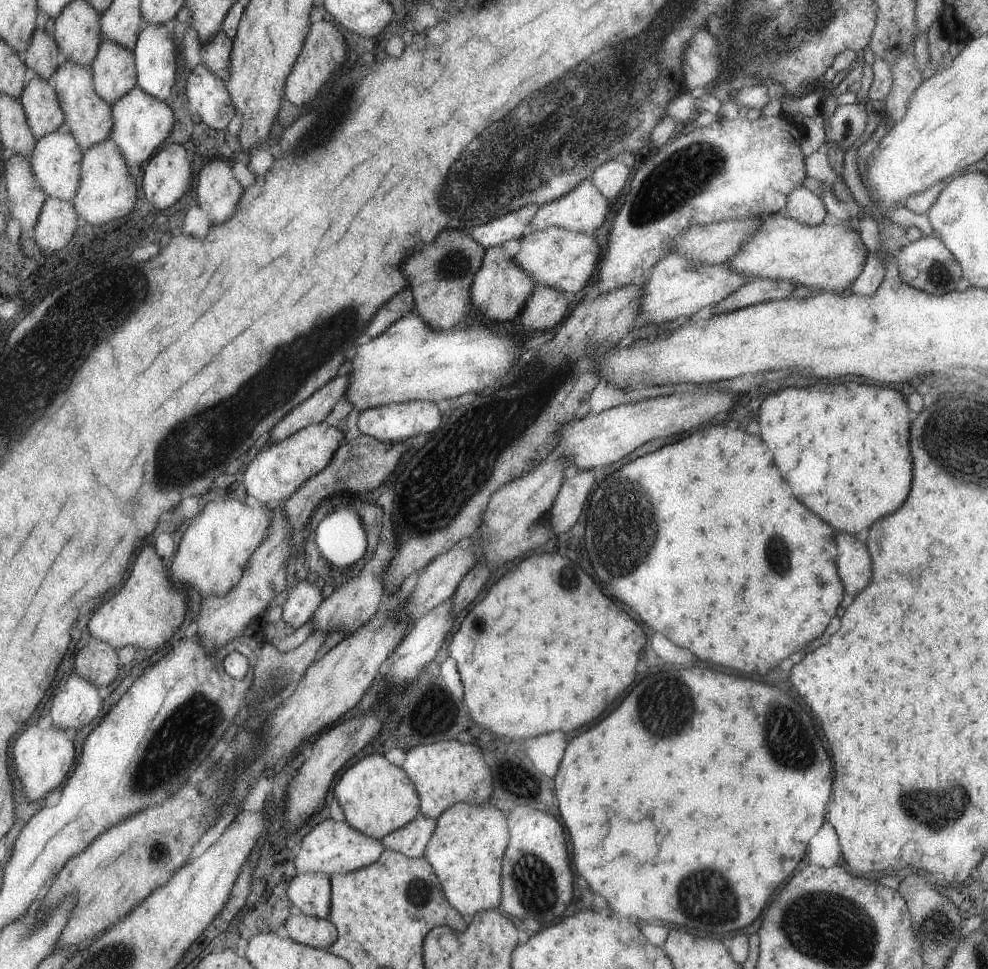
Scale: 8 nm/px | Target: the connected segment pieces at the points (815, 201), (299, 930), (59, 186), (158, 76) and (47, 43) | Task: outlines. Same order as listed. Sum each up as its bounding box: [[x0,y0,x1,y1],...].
[[784,186,826,226],[283,914,338,950],[29,128,83,202],[132,24,177,100],[22,30,58,84]]

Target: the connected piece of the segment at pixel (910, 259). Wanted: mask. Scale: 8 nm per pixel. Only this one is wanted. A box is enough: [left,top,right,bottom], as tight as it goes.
[895,235,962,296]

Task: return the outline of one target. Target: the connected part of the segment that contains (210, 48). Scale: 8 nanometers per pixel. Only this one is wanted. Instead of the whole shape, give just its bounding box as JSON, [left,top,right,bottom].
[201,31,232,82]

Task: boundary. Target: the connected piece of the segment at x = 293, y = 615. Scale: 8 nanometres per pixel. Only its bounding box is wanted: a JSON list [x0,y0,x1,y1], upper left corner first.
[281,580,323,629]

